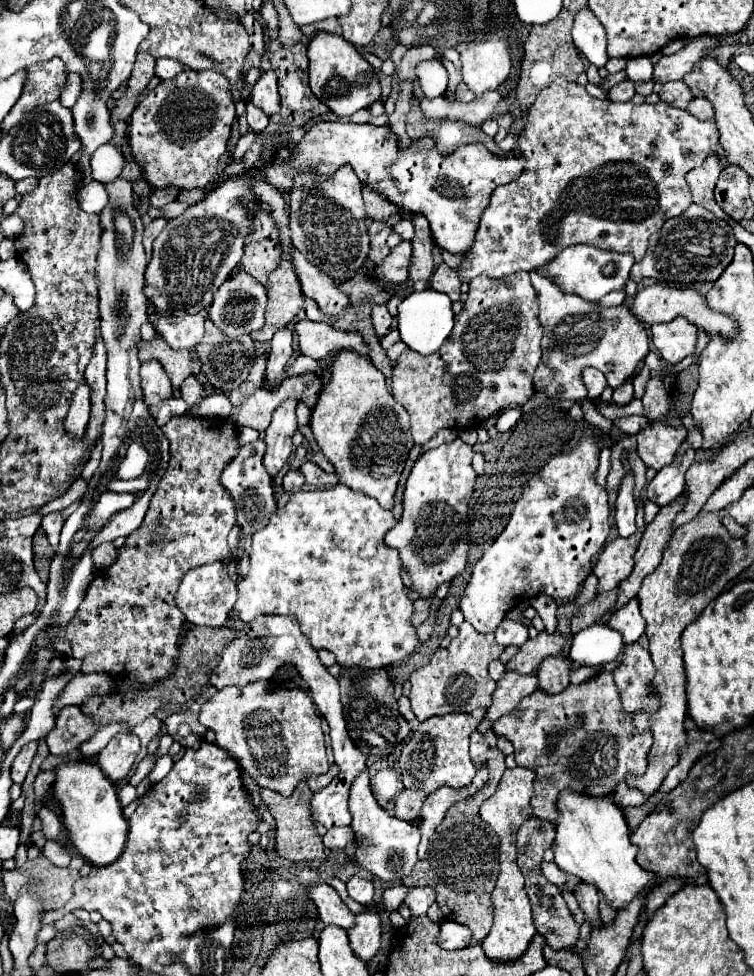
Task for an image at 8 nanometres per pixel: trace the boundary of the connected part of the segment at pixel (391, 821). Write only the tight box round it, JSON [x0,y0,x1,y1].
[349,771,421,883]

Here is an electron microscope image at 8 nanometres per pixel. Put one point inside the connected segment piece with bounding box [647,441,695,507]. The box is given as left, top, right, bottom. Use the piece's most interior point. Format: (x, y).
(668, 484)

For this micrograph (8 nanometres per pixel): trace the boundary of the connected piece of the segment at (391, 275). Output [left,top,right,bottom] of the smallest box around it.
[377,241,413,285]

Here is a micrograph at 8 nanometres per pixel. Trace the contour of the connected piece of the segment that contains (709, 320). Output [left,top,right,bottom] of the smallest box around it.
[631,285,737,341]

